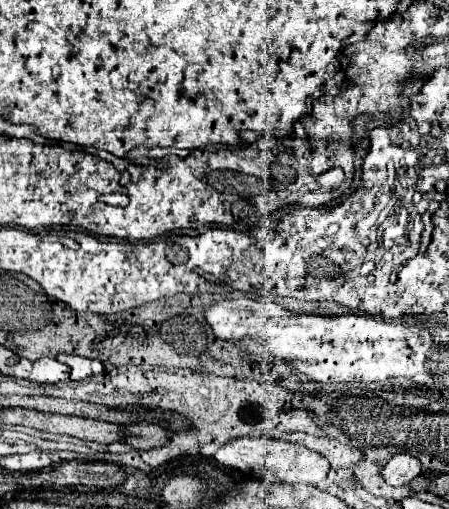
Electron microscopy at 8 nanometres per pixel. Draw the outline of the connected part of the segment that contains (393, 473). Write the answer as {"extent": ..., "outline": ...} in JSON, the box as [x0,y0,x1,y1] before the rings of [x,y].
{"extent":[383,453,421,485],"outline":[[[399,453],[389,459],[389,463],[383,467],[383,477],[389,485],[409,485],[415,477],[421,475],[421,461],[413,455]]]}

